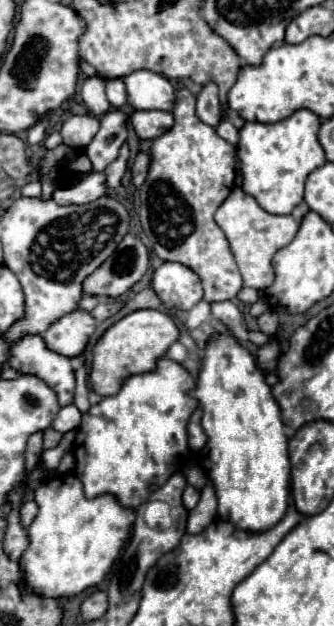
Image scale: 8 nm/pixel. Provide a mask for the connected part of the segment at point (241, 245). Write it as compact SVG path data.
M233 187L229 197L221 203L221 207L215 213L215 223L221 227L221 231L225 233L227 241L231 245L231 253L239 265L245 287L253 287L259 291L271 287L273 279L275 279L271 259L281 247L285 247L287 243L293 241L293 237L299 229L299 223L291 215L267 213L241 187Z

